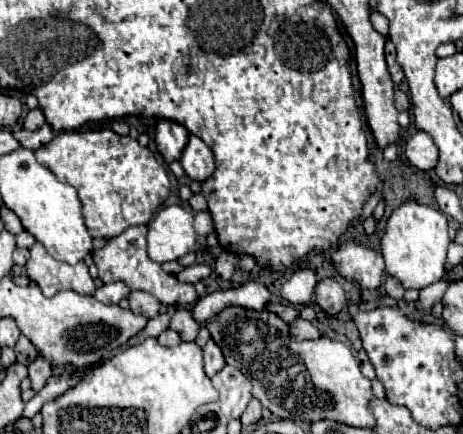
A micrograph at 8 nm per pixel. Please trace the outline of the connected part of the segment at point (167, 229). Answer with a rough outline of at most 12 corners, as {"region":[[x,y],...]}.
{"region":[[167,206],[147,232],[147,254],[163,264],[197,248],[193,212]]}

